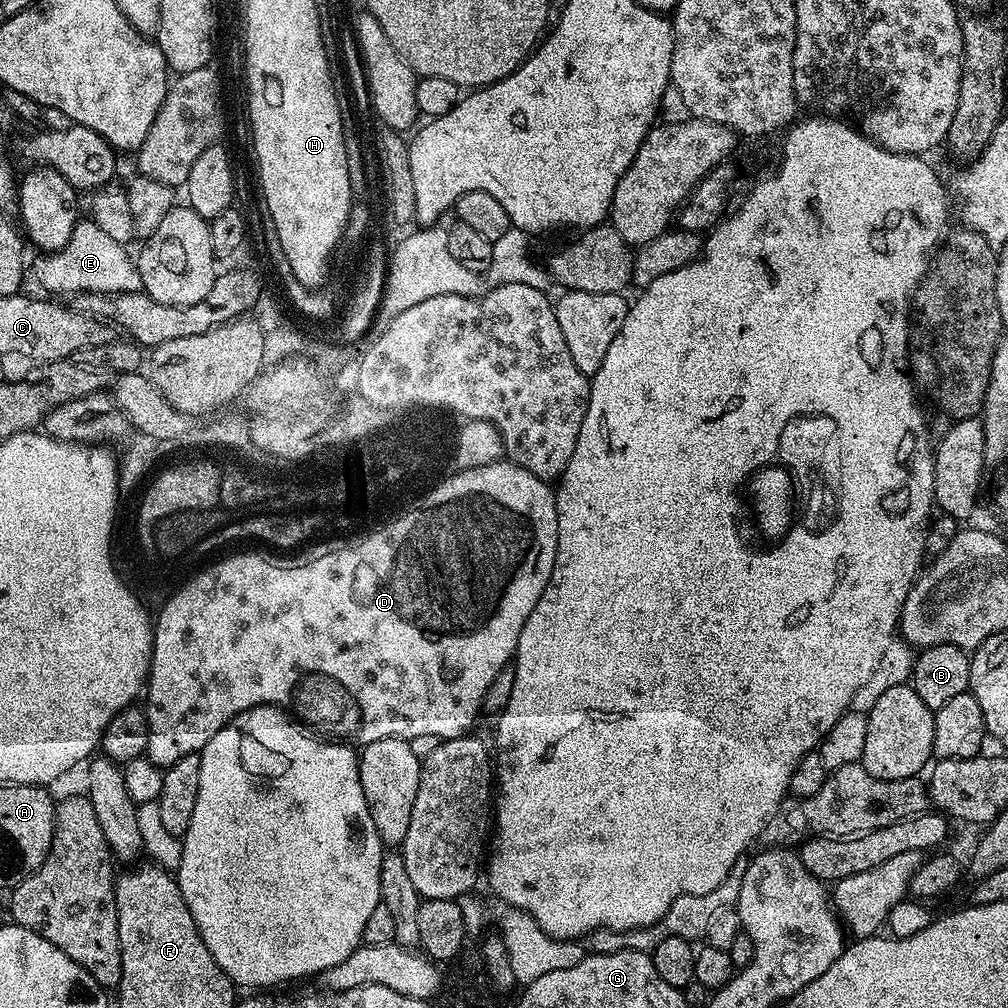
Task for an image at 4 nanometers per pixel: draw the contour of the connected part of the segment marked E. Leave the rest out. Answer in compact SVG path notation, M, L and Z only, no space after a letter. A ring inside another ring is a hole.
M80 218L66 246L39 257L41 260L36 264L36 280L48 294L102 292L109 296L119 292L138 292L141 291L140 270L133 253L131 256L128 250L125 245L114 242L114 238L106 238L106 233L91 218Z

